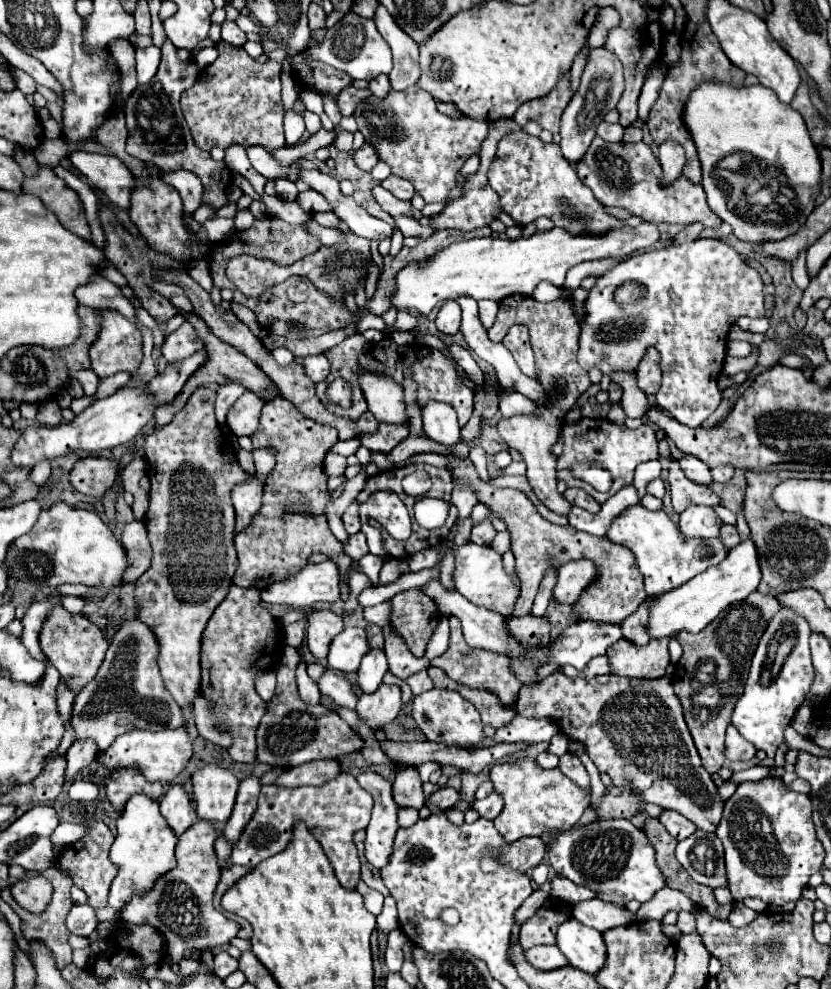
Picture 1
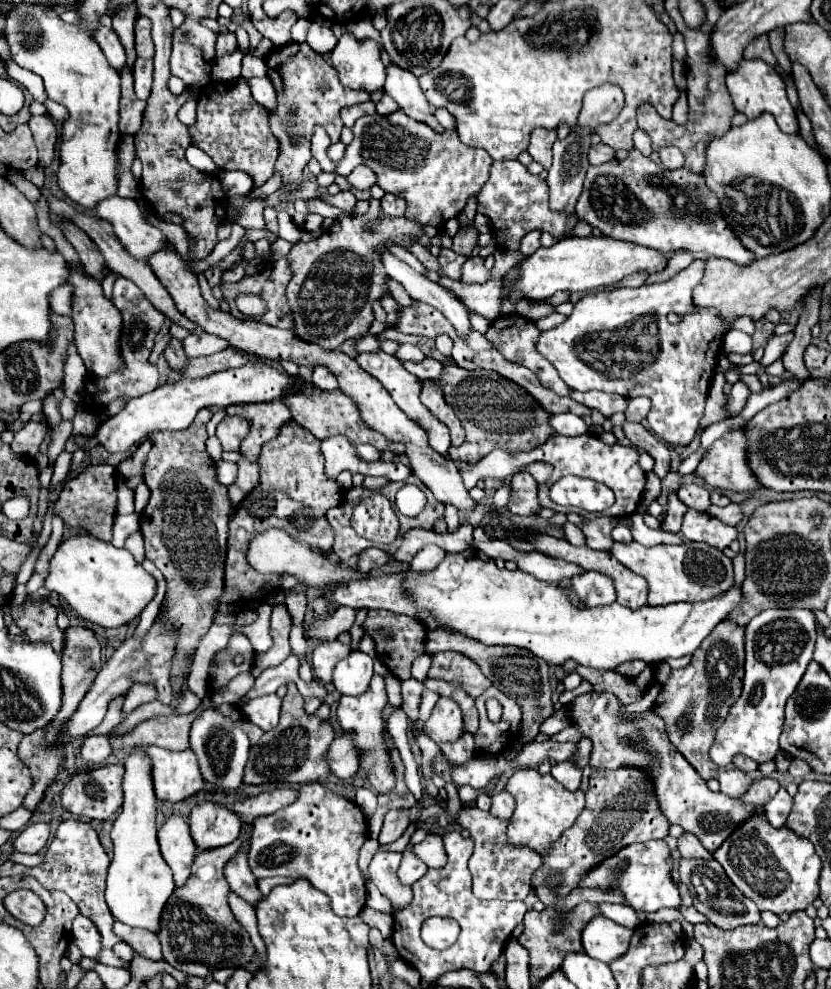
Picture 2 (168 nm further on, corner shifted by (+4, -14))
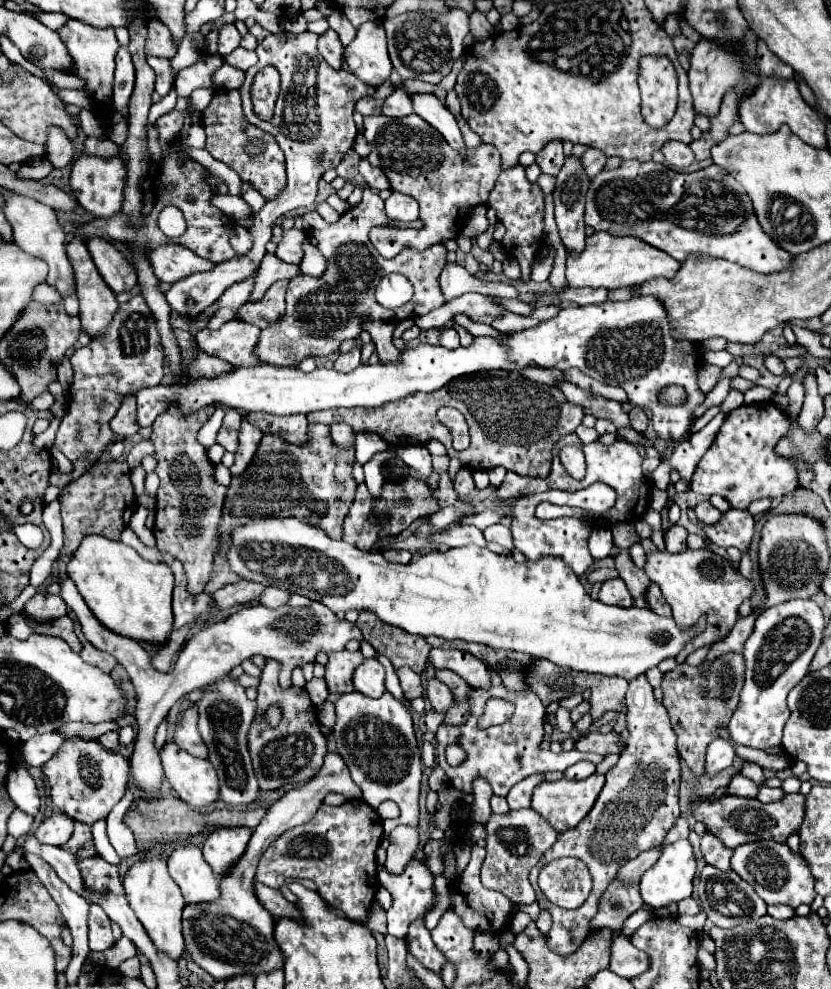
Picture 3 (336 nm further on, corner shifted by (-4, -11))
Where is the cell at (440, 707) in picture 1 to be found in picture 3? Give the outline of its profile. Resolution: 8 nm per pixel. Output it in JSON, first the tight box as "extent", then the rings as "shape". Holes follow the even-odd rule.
{"extent":[426,680,454,712],"shape":[[[430,680],[426,688],[426,696],[436,712],[448,712],[454,706],[454,696],[450,696],[450,688],[442,684],[440,680]]]}

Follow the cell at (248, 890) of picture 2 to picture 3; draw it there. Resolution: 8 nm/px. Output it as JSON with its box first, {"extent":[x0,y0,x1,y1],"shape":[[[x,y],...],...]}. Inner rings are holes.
{"extent":[254,880,300,920],"shape":[[[254,880],[254,892],[256,892],[256,898],[260,900],[260,904],[276,918],[280,916],[288,916],[288,918],[296,918],[300,920],[300,914],[298,910],[294,908],[292,902],[288,902],[280,890],[272,890],[272,888],[266,888],[264,884],[258,884],[258,880]]]}

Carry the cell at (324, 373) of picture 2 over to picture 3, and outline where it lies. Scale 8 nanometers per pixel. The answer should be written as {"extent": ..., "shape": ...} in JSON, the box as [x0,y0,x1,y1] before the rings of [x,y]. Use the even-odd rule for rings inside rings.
{"extent":[334,350,360,372],"shape":[[[350,350],[350,352],[338,356],[338,360],[334,362],[334,370],[336,372],[352,372],[354,368],[358,368],[358,364],[360,364],[360,352]]]}

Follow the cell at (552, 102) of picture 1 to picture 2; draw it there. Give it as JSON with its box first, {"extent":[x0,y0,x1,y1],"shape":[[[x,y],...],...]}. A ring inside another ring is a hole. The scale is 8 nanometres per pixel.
{"extent":[528,129,556,169],"shape":[[[538,129],[528,145],[528,151],[534,161],[538,161],[544,169],[552,165],[552,145],[556,141],[556,131],[542,131]]]}

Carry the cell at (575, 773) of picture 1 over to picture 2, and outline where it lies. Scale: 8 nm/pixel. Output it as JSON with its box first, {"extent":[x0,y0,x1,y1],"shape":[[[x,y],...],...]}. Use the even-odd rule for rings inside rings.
{"extent":[552,761,582,791],"shape":[[[562,761],[562,763],[556,763],[552,767],[552,777],[562,783],[566,789],[570,791],[576,791],[580,787],[580,781],[582,781],[582,769],[578,765],[574,765],[572,761]]]}

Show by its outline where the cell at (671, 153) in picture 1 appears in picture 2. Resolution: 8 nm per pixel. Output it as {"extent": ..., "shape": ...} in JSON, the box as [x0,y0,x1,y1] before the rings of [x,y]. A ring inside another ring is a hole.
{"extent":[658,147,684,169],"shape":[[[662,147],[658,153],[660,153],[660,161],[666,169],[680,169],[684,165],[684,155],[678,147]]]}

